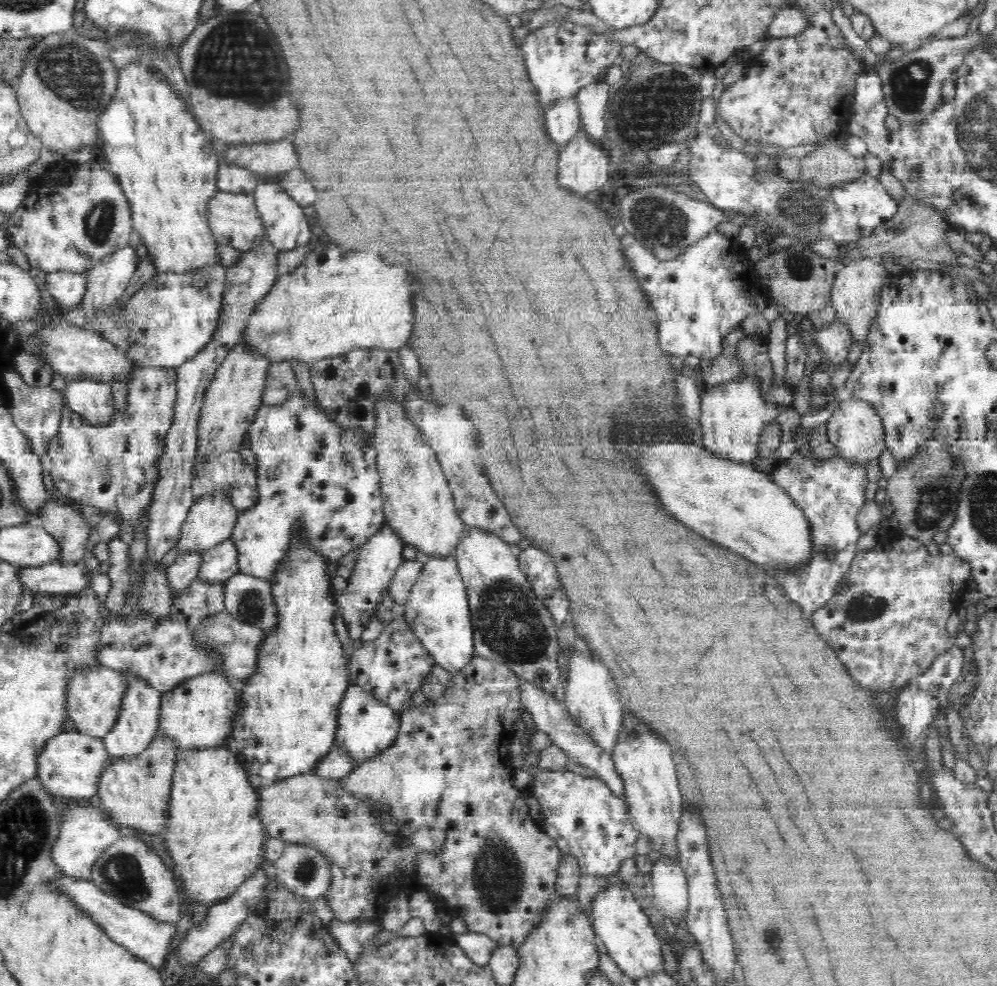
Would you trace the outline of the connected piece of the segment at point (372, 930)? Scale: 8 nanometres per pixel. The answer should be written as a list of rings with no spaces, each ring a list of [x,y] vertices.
[[[334,918],[324,927],[329,937],[342,951],[346,960],[353,966],[360,963],[366,946],[369,946],[369,940],[378,932],[378,928],[375,928],[372,924],[338,922]]]

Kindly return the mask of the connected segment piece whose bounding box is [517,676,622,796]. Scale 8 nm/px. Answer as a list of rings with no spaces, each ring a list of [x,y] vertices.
[[[517,676],[517,681],[519,701],[523,704],[525,710],[532,714],[532,718],[537,724],[536,728],[547,732],[550,735],[552,743],[562,748],[571,761],[578,762],[578,764],[594,770],[596,776],[604,780],[615,795],[621,796],[621,780],[616,774],[613,762],[611,761],[611,755],[605,754],[599,748],[591,745],[590,739],[574,722],[574,717],[572,717],[572,714],[568,711],[568,707],[566,707],[566,703],[564,703],[560,696],[546,692],[540,685],[528,681],[526,677]]]

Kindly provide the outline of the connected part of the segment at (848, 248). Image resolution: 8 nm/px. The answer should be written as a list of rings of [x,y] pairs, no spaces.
[[[907,198],[898,204],[898,212],[890,220],[886,220],[880,227],[875,228],[872,235],[858,239],[854,243],[846,245],[842,250],[842,256],[848,255],[848,260],[858,257],[880,257],[880,254],[894,254],[894,256],[905,256],[910,259],[930,260],[930,262],[964,268],[960,264],[959,252],[953,250],[946,236],[948,224],[941,218],[939,212],[929,210],[913,200]]]

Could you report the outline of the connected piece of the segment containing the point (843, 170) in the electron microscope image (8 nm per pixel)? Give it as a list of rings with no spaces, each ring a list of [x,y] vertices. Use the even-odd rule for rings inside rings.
[[[845,136],[830,138],[820,150],[800,160],[804,181],[824,191],[848,187],[866,175],[864,157],[852,156],[842,148]]]

